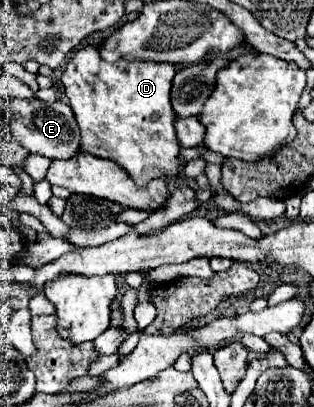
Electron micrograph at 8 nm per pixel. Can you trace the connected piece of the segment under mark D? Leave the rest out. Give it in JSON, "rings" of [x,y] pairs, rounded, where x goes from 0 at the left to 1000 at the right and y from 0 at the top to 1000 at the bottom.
{"rings":[[[309,113],[258,118],[213,157],[194,211],[213,236],[220,260],[232,265],[239,295],[258,319],[258,373],[296,378],[309,388],[360,393],[379,403],[443,462],[462,462],[494,437],[557,432],[576,423],[589,398],[570,388],[576,354],[557,334],[557,270],[545,265],[545,201],[557,187],[551,157],[494,157],[494,152],[436,152],[417,143],[385,143],[373,152],[334,152],[315,138]]]}

